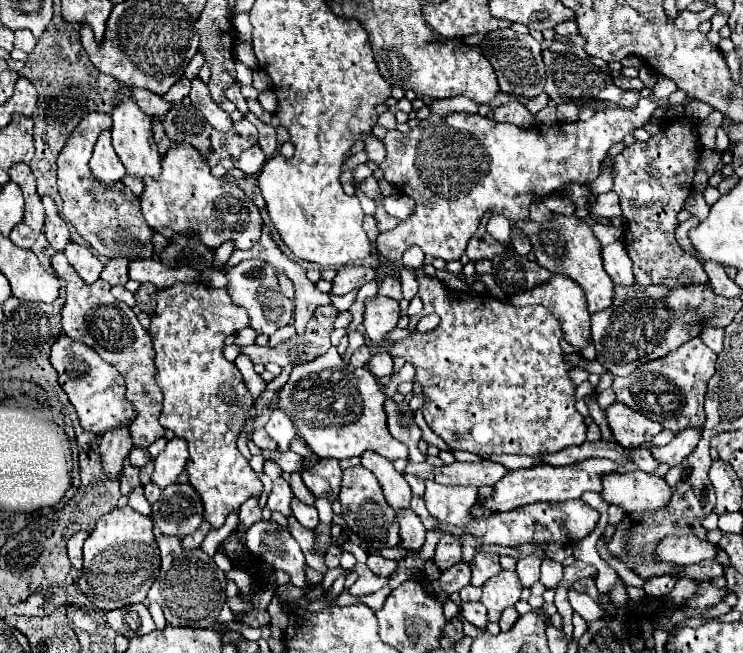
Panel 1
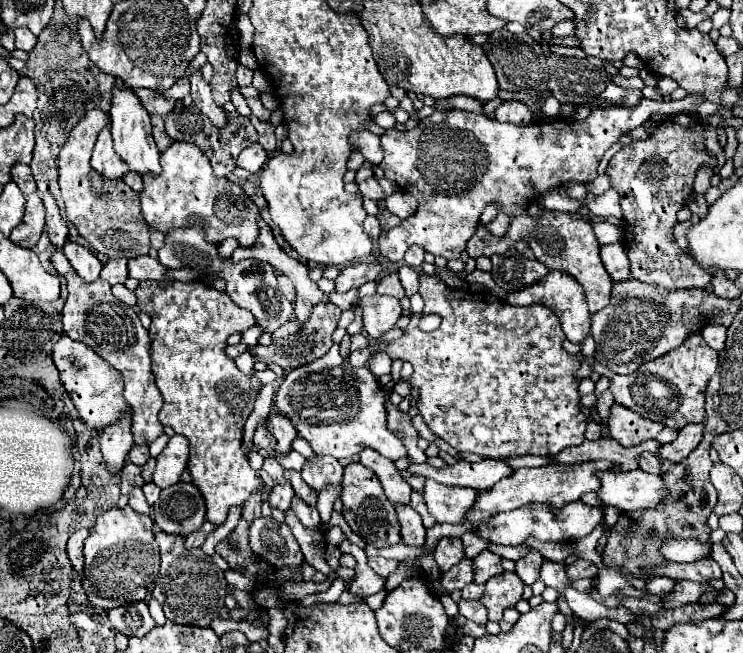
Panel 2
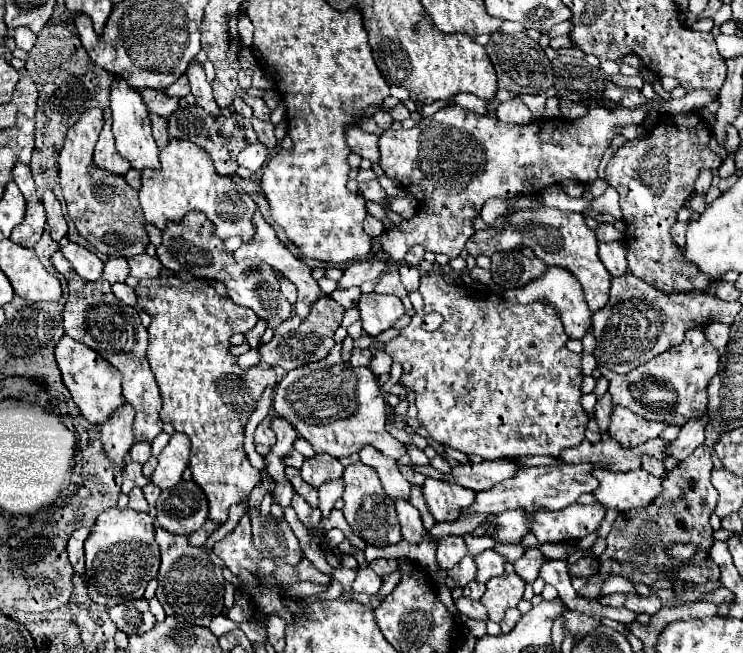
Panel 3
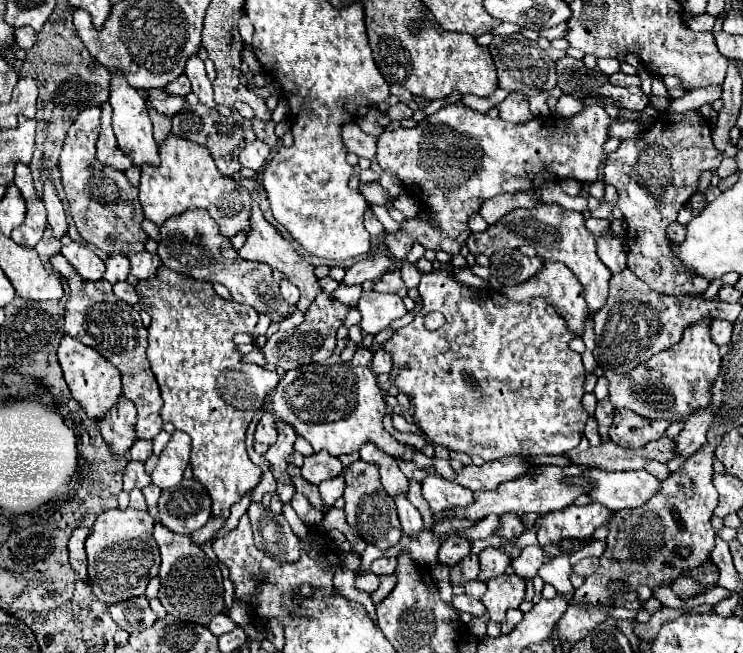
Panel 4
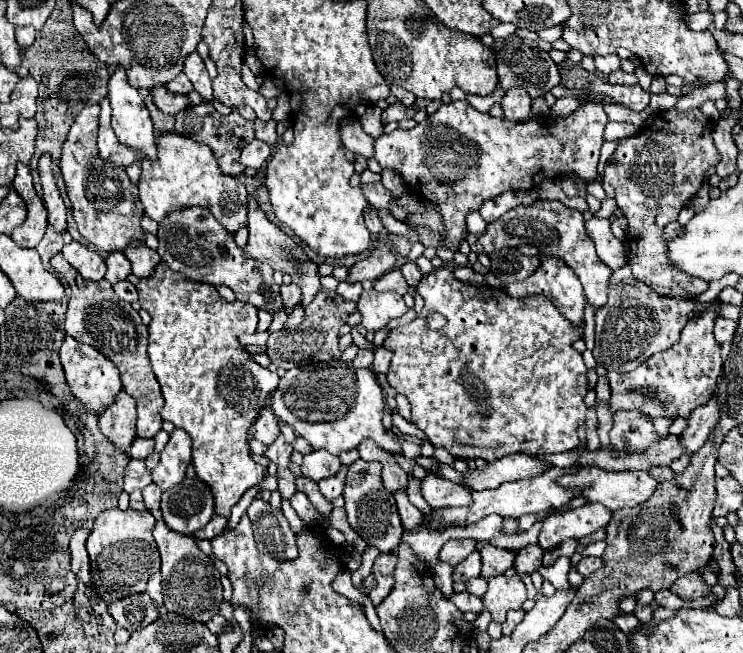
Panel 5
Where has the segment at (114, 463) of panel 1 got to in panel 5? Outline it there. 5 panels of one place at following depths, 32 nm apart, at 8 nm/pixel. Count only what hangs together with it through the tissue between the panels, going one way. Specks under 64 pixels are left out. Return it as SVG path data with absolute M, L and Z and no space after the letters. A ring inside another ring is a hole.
M122 390L116 402L98 418L102 434L120 450L126 452L136 438L136 402Z

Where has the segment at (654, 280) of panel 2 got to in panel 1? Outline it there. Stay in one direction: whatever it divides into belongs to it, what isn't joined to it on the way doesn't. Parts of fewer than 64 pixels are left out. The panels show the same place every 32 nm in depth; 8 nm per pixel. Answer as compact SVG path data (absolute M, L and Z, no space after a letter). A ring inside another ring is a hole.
M674 118L664 124L660 134L650 136L646 142L626 146L614 158L614 192L620 198L622 214L628 218L628 232L624 232L624 246L634 262L634 278L638 284L664 284L668 288L706 284L708 276L702 264L686 254L676 238L676 214L684 208L692 192L692 178L702 154L698 130L688 118Z

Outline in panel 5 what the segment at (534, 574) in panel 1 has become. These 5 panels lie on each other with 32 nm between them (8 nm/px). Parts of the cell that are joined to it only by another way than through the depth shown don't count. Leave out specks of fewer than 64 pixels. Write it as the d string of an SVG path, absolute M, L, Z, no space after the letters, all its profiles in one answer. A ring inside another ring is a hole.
M526 546L518 550L516 560L514 560L514 570L516 574L534 574L542 566L542 556L544 550L540 546Z

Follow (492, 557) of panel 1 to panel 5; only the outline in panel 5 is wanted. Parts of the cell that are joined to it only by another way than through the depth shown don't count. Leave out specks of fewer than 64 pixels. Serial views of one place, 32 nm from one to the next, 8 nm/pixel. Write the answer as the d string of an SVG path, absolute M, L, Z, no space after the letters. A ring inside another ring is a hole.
M490 544L480 550L480 556L482 556L480 576L486 580L504 574L508 568L512 568L512 562L514 562L514 552L504 550L504 548L496 548Z

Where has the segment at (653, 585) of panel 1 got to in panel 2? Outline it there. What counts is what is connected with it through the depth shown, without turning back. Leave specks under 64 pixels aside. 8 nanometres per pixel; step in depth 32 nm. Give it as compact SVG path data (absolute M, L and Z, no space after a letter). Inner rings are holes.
M650 578L646 580L646 592L662 596L662 594L668 594L674 588L674 584L676 582L672 578Z

